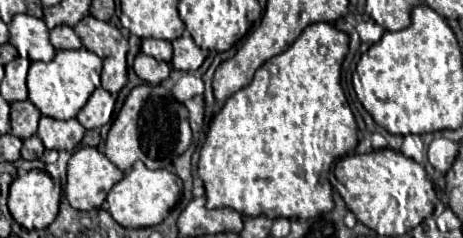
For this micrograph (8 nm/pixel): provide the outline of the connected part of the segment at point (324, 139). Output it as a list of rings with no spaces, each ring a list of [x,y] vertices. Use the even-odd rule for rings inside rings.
[[[312,23],[308,25],[300,37],[280,55],[272,57],[269,61],[266,61],[254,75],[252,83],[240,91],[236,91],[234,95],[230,95],[224,103],[224,107],[214,115],[212,123],[210,123],[210,129],[206,133],[206,141],[204,145],[200,147],[200,161],[198,161],[198,173],[202,177],[204,187],[206,187],[206,207],[210,209],[218,209],[218,207],[232,207],[236,209],[238,213],[242,215],[250,215],[250,217],[258,217],[258,215],[266,215],[270,219],[278,219],[278,217],[302,217],[302,219],[310,219],[310,217],[318,217],[326,211],[332,211],[334,207],[334,201],[332,201],[332,187],[330,187],[330,181],[328,181],[328,173],[330,173],[330,167],[332,163],[354,151],[356,143],[358,143],[358,125],[356,125],[356,119],[352,115],[352,109],[346,101],[346,95],[340,87],[340,67],[342,67],[342,61],[344,61],[344,55],[348,51],[348,35],[340,29],[336,29],[334,25],[330,23]]]

